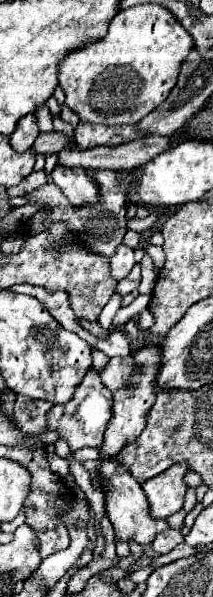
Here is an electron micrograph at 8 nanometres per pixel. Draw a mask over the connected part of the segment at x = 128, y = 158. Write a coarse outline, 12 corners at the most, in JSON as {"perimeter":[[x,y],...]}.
{"perimeter":[[148,135],[118,147],[58,153],[64,167],[130,171],[166,151],[170,139]]}

